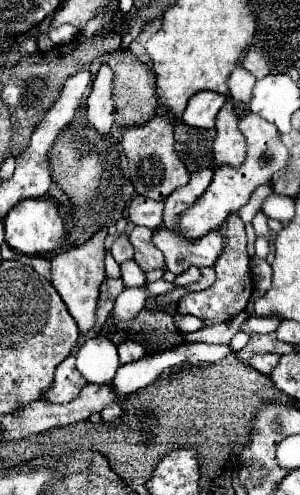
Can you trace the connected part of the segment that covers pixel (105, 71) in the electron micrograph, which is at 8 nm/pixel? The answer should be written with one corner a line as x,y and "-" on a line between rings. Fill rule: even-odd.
103,64
97,72
97,78
93,82
93,90
87,98
87,122
101,136
107,136
113,126
111,84
113,84
113,70
109,70
109,66

